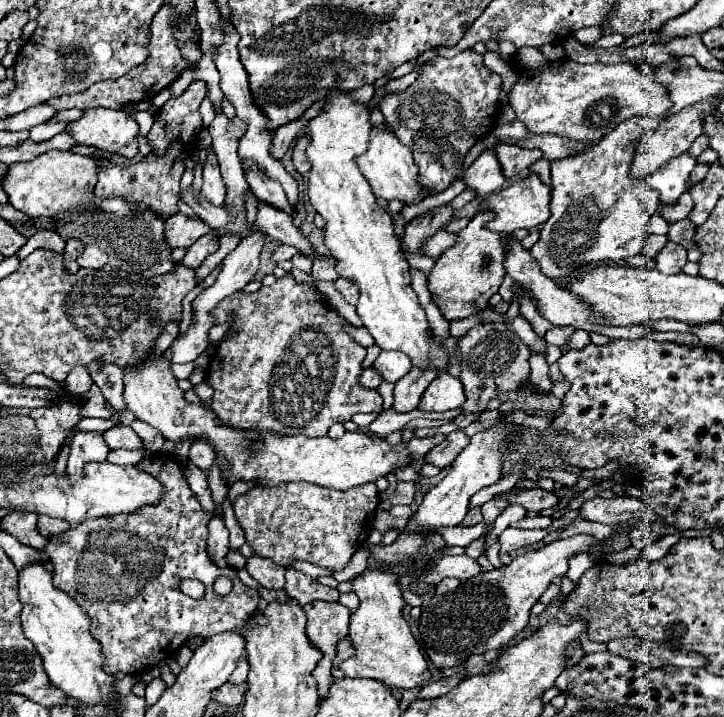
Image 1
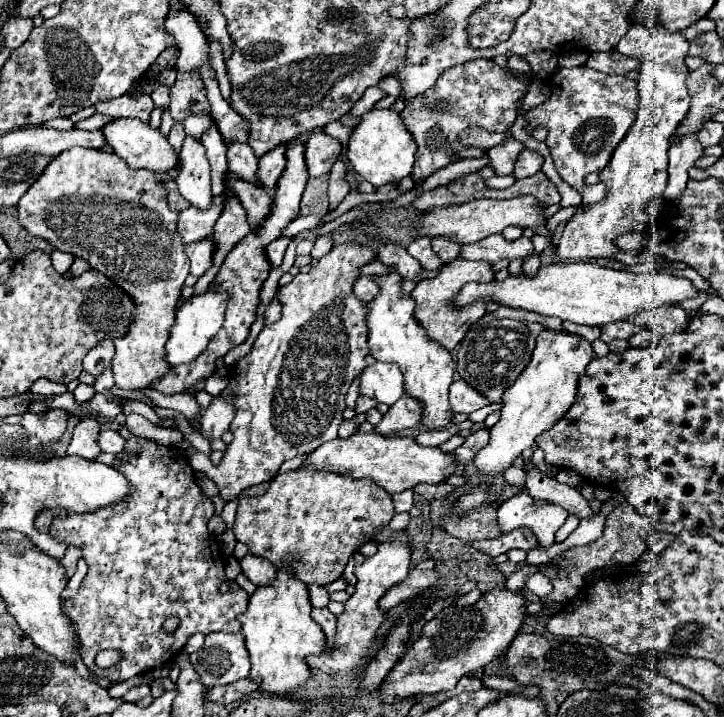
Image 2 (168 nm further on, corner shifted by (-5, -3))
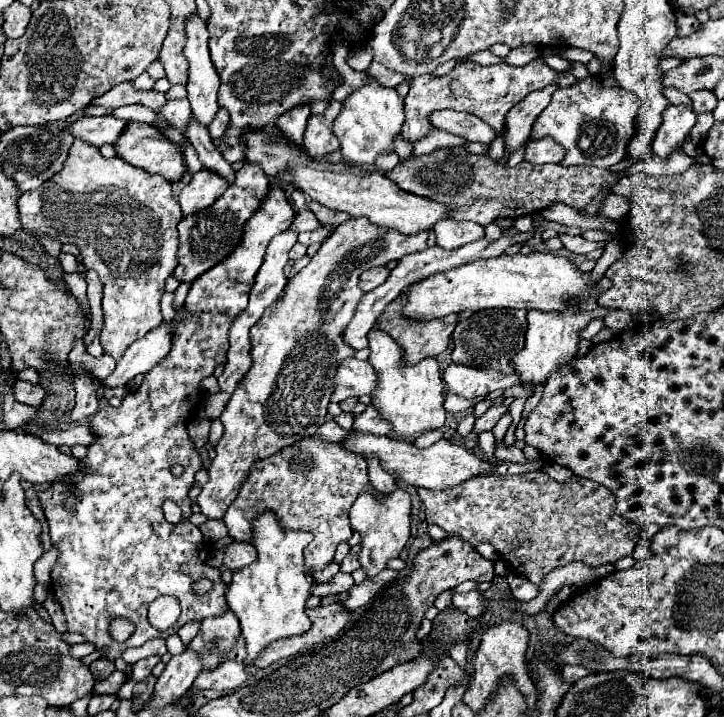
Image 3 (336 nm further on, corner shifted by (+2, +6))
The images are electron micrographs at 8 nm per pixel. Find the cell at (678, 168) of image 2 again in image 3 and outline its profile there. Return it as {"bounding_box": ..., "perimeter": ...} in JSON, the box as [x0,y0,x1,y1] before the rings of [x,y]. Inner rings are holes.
{"bounding_box":[653,105,697,159],"perimeter":[[[669,105],[663,111],[663,123],[657,129],[657,135],[653,139],[655,155],[667,159],[673,151],[677,151],[679,143],[687,137],[695,121],[697,115],[693,113],[691,105]]]}

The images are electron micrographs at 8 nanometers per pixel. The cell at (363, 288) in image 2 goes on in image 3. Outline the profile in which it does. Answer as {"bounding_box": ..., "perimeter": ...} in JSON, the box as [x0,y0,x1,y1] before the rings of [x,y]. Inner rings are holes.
{"bounding_box":[359,267,389,293],"perimeter":[[[373,267],[369,271],[365,271],[361,277],[359,277],[359,287],[367,293],[367,291],[373,291],[375,287],[379,287],[387,277],[389,277],[389,269],[387,267]]]}

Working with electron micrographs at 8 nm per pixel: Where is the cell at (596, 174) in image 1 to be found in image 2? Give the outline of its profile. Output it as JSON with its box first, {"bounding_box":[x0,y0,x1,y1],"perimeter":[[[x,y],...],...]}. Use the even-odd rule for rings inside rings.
{"bounding_box":[556,24,690,262],"perimeter":[[[634,24],[620,38],[616,50],[620,54],[640,58],[642,62],[638,76],[636,120],[616,146],[608,166],[598,172],[600,180],[606,184],[606,196],[596,204],[578,204],[576,214],[568,220],[556,246],[558,262],[612,258],[620,252],[616,246],[618,236],[646,230],[650,224],[648,206],[656,194],[664,194],[668,184],[670,136],[686,118],[690,108],[690,90],[686,86],[690,70],[684,62],[688,54],[688,40],[684,36],[664,28]]]}

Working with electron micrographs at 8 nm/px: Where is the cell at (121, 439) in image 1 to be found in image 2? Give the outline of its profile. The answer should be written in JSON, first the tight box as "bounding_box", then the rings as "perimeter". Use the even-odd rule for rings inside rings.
{"bounding_box":[98,430,126,454],"perimeter":[[[102,430],[98,442],[102,452],[112,452],[112,454],[122,452],[126,446],[126,438],[118,430]]]}

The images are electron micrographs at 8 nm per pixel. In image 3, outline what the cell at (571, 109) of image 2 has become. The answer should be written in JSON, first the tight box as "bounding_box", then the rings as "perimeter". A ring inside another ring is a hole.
{"bounding_box":[531,77,641,169],"perimeter":[[[587,77],[569,89],[557,89],[551,103],[533,125],[531,139],[553,137],[567,151],[563,165],[595,165],[609,169],[627,155],[627,145],[637,131],[641,99],[621,87],[603,87],[599,77]]]}

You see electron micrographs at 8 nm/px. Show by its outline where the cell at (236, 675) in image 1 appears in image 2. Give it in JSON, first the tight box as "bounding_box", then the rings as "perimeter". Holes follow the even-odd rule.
{"bounding_box":[188,632,250,688],"perimeter":[[[240,632],[208,634],[204,646],[188,658],[208,688],[216,684],[232,684],[250,674],[250,658]]]}

